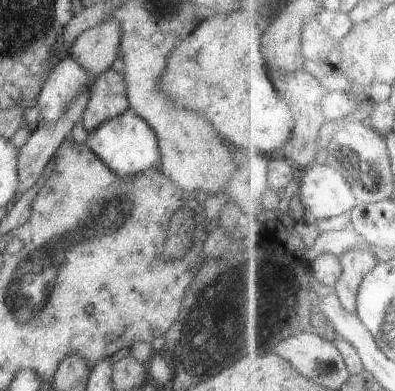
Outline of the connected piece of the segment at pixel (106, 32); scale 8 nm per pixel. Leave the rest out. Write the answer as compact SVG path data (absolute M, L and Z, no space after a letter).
M106 19L101 24L85 29L69 49L68 57L89 74L89 83L106 70L112 68L117 58L121 29L115 20Z

